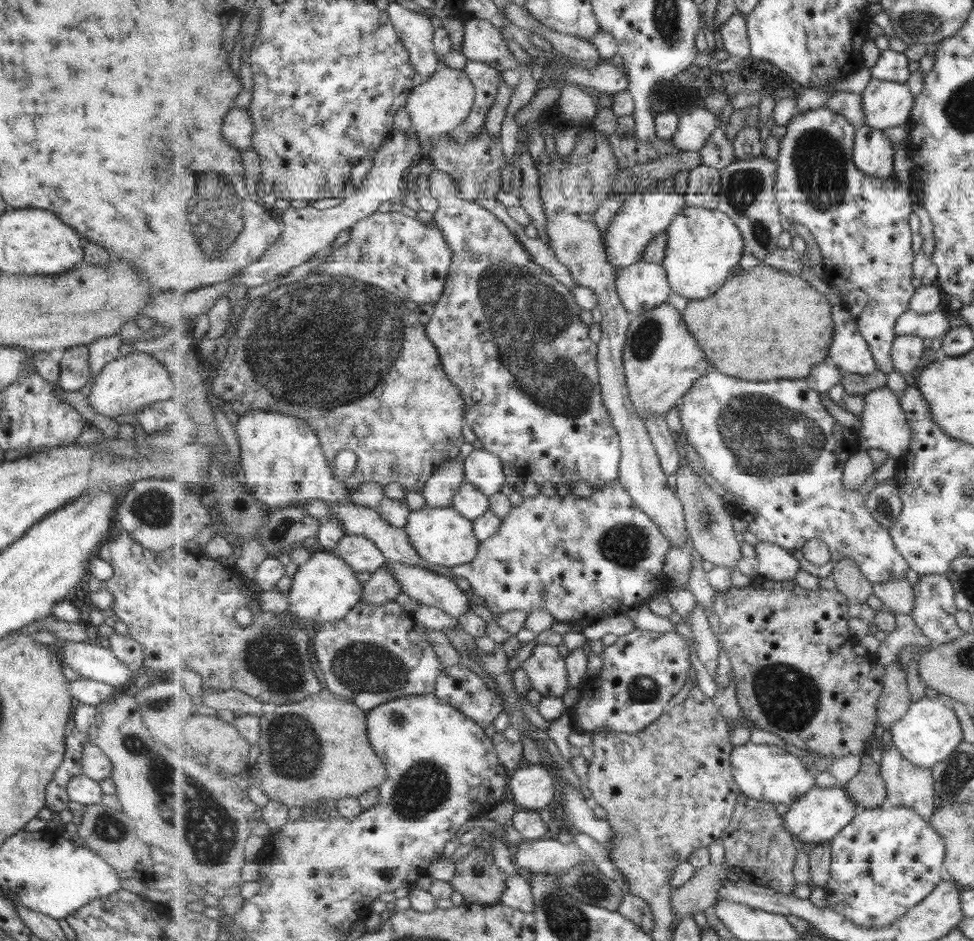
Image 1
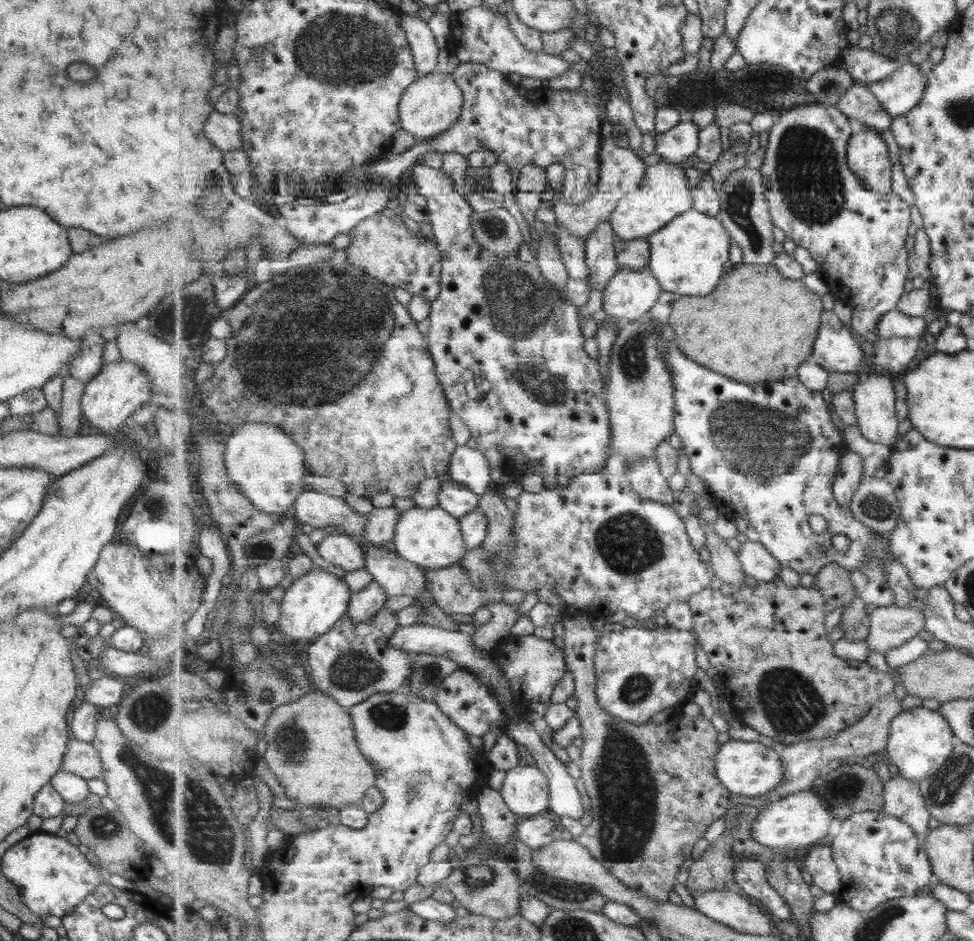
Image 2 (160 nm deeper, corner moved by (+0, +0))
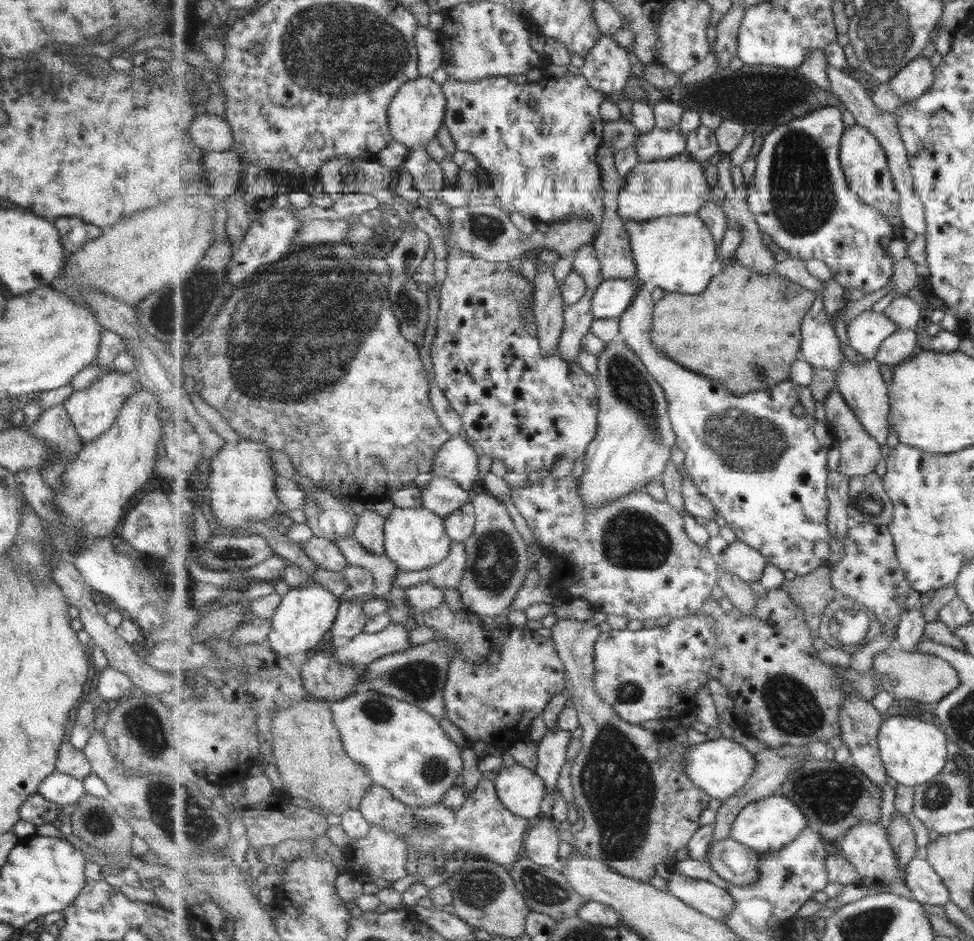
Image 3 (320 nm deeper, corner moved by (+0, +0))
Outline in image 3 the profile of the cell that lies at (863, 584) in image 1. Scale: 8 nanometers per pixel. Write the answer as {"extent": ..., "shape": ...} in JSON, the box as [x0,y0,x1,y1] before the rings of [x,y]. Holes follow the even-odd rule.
{"extent":[780,563,840,632],"shape":[[[828,563],[817,567],[813,572],[796,575],[794,579],[786,580],[780,588],[787,591],[791,598],[805,611],[805,620],[813,632],[819,630],[821,614],[828,604],[840,596],[831,576]]]}

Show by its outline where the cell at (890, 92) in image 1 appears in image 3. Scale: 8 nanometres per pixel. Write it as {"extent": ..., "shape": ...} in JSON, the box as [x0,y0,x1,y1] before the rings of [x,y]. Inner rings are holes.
{"extent":[891,56,936,104],"shape":[[[923,56],[913,59],[891,80],[891,88],[902,98],[905,104],[921,98],[933,86],[936,67]]]}

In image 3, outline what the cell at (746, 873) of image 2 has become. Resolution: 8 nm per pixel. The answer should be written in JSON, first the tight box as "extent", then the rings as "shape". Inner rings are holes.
{"extent":[709,838,761,885],"shape":[[[733,838],[717,841],[709,857],[712,870],[734,885],[753,884],[761,874],[761,854]]]}

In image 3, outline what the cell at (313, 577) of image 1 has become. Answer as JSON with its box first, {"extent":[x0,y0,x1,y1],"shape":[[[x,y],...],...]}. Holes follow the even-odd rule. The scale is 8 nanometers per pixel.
{"extent":[268,582,342,657],"shape":[[[308,582],[296,589],[290,589],[282,596],[281,605],[271,620],[268,644],[279,656],[289,657],[297,653],[308,655],[322,646],[331,635],[342,603],[341,598],[319,583]]]}

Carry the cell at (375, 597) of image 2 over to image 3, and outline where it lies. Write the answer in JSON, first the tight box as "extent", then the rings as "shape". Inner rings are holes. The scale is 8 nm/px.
{"extent":[331,599,369,638],"shape":[[[365,599],[345,601],[337,612],[335,624],[332,626],[331,635],[333,638],[353,638],[364,632],[365,625],[369,618],[363,612]]]}

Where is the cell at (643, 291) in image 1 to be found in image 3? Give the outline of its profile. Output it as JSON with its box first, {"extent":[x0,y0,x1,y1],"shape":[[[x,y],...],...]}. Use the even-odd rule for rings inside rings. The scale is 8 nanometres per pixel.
{"extent":[592,279,645,318],"shape":[[[609,279],[604,280],[592,298],[593,315],[599,318],[621,318],[633,306],[633,299],[640,291],[640,286],[645,283],[640,279]]]}

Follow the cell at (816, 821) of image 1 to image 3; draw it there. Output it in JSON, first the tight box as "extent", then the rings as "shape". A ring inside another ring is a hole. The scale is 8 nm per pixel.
{"extent":[731,794,809,854],"shape":[[[776,794],[745,806],[731,828],[731,838],[746,844],[759,854],[777,852],[793,840],[797,840],[797,836],[801,836],[801,832],[805,832],[807,828],[809,828],[809,821],[805,819],[805,813],[801,808],[789,798]]]}

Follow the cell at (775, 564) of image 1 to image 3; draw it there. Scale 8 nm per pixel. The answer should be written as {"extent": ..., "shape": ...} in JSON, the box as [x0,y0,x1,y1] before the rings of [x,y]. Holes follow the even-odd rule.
{"extent":[719,540,767,582],"shape":[[[737,540],[729,543],[722,554],[719,569],[740,576],[746,582],[761,580],[767,558],[752,546]]]}

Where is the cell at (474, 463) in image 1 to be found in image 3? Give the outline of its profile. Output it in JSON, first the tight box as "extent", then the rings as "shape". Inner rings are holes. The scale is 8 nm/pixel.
{"extent":[432,437,484,494],"shape":[[[453,437],[445,442],[434,460],[432,474],[456,480],[472,494],[484,492],[484,485],[479,472],[480,452],[470,440]]]}

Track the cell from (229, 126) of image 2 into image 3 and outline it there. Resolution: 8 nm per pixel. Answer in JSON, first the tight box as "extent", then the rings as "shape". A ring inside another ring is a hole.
{"extent":[190,111,236,152],"shape":[[[204,111],[192,120],[190,135],[193,142],[207,152],[229,151],[236,143],[228,121]]]}

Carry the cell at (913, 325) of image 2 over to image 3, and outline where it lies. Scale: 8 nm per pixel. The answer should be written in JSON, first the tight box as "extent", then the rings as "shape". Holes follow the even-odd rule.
{"extent":[846,311,901,360],"shape":[[[865,311],[855,317],[846,328],[848,346],[858,356],[873,360],[883,342],[901,329],[901,325],[891,321],[885,312]]]}

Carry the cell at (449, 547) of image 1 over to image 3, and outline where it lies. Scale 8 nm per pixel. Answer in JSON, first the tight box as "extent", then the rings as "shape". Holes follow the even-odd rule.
{"extent":[384,507,454,571],"shape":[[[395,507],[386,517],[384,531],[386,555],[397,563],[401,571],[429,570],[433,565],[447,559],[452,551],[452,542],[454,540],[446,531],[444,517],[425,507]]]}

